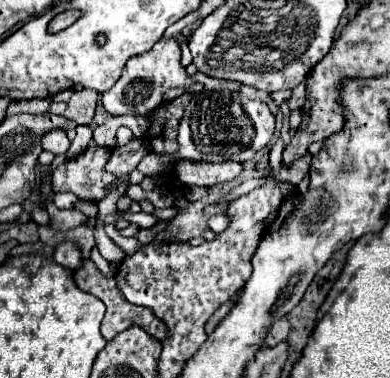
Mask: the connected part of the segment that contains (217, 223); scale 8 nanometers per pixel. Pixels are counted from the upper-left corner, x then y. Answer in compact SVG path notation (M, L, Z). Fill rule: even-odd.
M218 214L209 220L209 228L216 234L223 232L230 224L230 219L225 214Z

